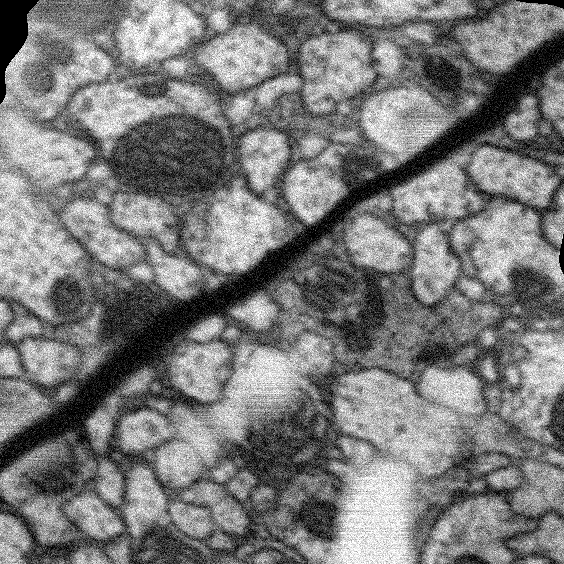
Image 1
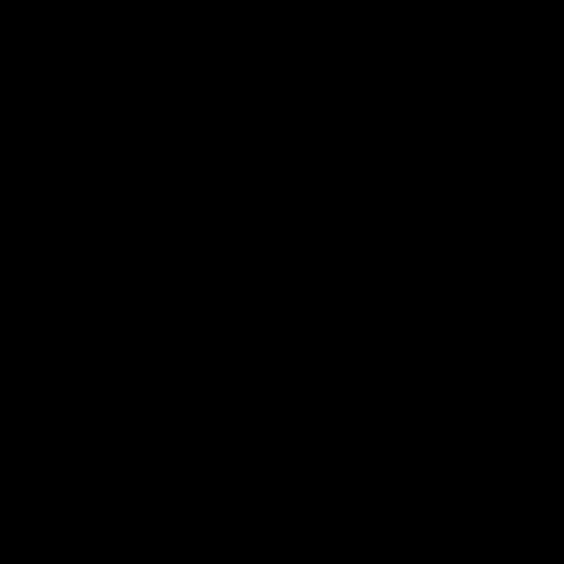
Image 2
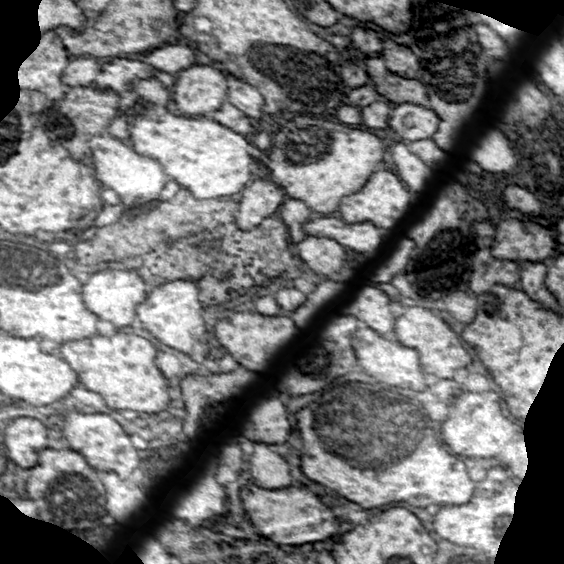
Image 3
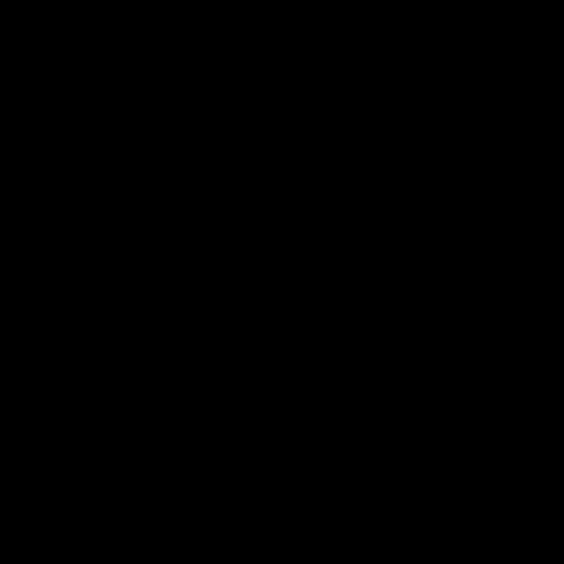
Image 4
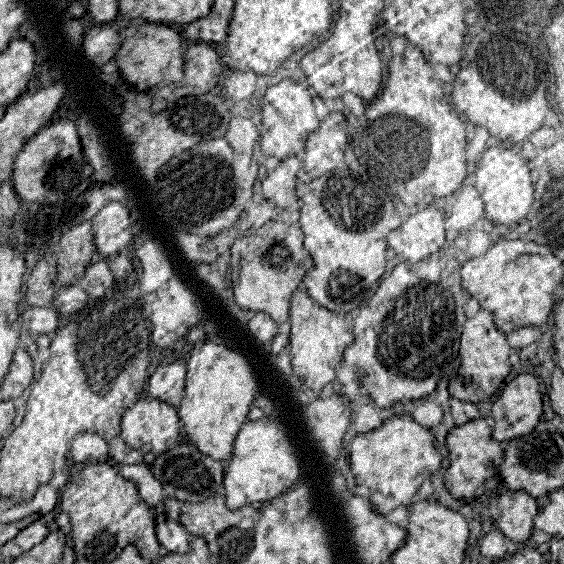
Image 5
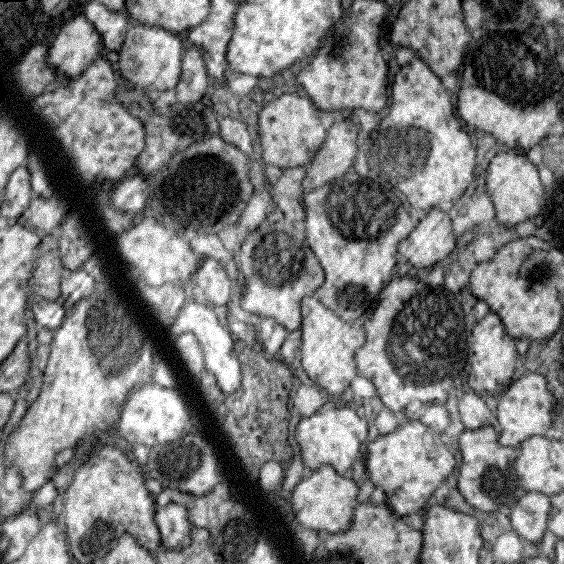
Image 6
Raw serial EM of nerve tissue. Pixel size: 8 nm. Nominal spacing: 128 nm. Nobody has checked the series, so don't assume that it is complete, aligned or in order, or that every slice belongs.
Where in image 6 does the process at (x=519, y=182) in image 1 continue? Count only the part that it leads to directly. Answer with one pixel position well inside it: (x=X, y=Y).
(x=452, y=541)

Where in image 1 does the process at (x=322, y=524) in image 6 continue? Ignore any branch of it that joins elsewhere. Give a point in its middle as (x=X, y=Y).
(x=435, y=268)

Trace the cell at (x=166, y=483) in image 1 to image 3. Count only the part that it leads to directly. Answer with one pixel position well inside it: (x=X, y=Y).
(x=413, y=122)

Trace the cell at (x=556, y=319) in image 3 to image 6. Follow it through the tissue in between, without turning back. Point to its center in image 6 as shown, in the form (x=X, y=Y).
(x=279, y=24)

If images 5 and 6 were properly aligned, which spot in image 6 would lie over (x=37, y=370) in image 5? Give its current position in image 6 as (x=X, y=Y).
(x=42, y=365)

